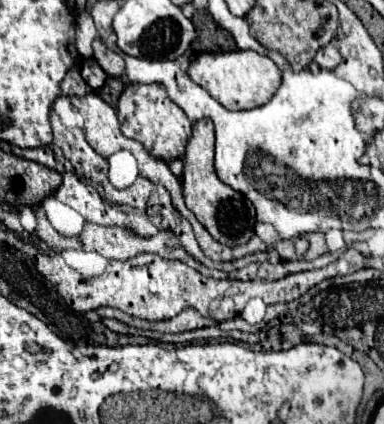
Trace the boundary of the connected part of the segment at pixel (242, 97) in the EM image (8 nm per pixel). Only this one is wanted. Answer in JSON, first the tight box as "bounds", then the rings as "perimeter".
{"bounds":[187,50,281,110],"perimeter":[[[253,50],[205,52],[189,64],[187,74],[227,110],[251,110],[263,106],[271,100],[281,84],[281,70],[267,56],[261,56]]]}

